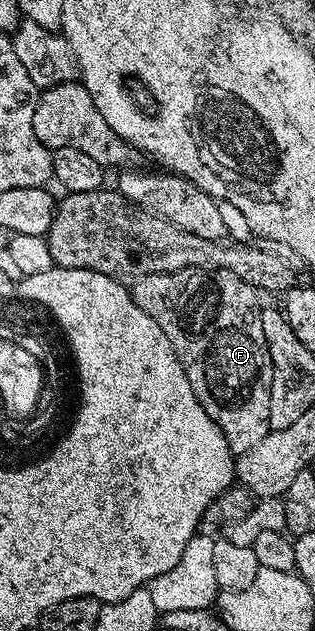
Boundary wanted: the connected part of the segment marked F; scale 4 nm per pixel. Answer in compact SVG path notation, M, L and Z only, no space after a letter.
M195 268L183 272L151 274L150 276L144 276L141 280L132 281L131 295L133 301L139 306L139 310L146 312L161 327L163 334L167 334L167 338L177 355L177 361L183 366L183 370L191 382L191 390L195 390L195 398L203 406L203 410L207 410L211 422L215 422L215 426L219 426L219 430L223 434L223 438L227 442L229 449L235 454L240 454L251 450L251 446L259 446L259 442L263 442L263 438L270 432L269 419L271 418L271 378L273 377L273 363L269 357L269 343L265 340L267 325L261 321L261 312L257 309L257 296L253 293L252 286L247 281L240 280L236 276L237 274L233 270L206 270L203 268Z

